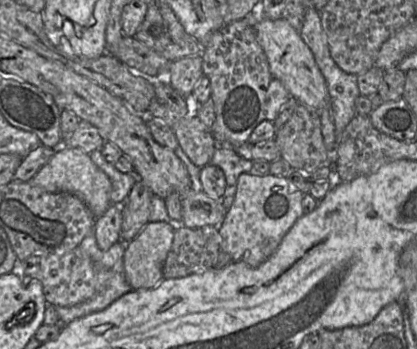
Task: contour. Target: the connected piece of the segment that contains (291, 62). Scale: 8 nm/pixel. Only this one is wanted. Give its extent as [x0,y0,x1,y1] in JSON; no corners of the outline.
[255,17,330,111]

